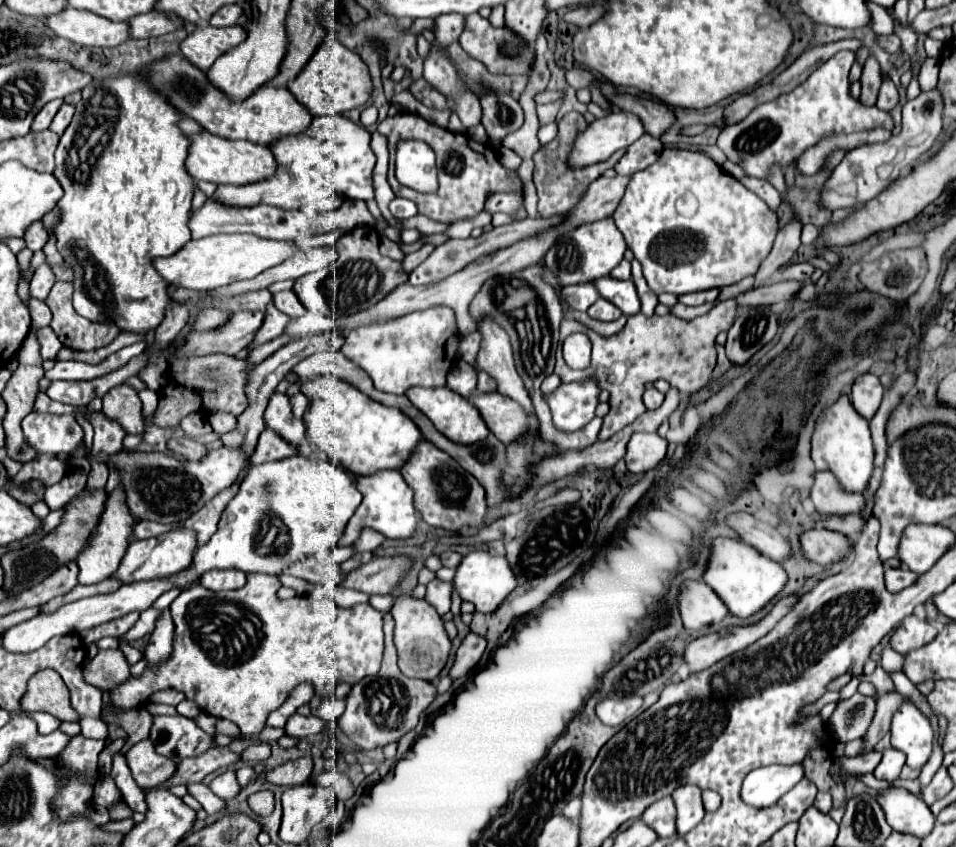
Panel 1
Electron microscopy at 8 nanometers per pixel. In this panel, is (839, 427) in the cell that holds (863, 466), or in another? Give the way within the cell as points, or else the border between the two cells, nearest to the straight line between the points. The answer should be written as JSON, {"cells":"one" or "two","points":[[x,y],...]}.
{"cells":"one","points":[[849,445]]}

